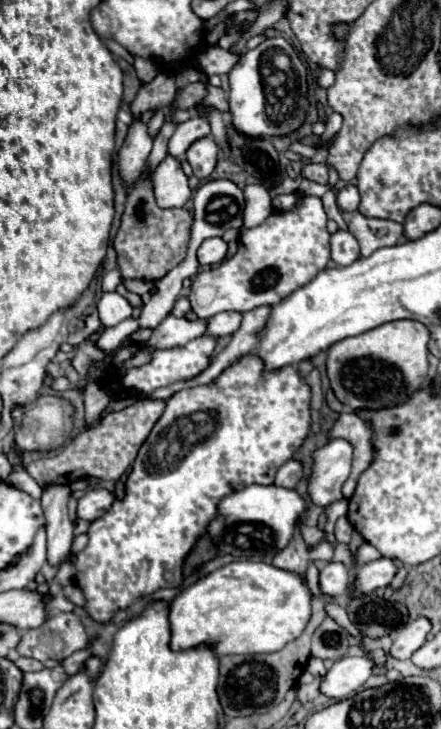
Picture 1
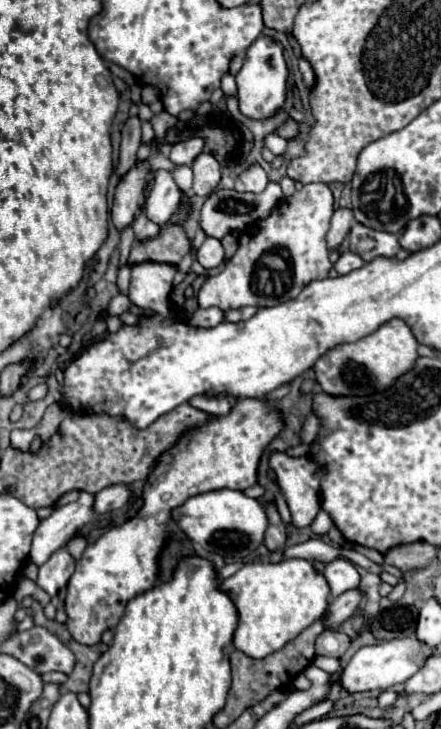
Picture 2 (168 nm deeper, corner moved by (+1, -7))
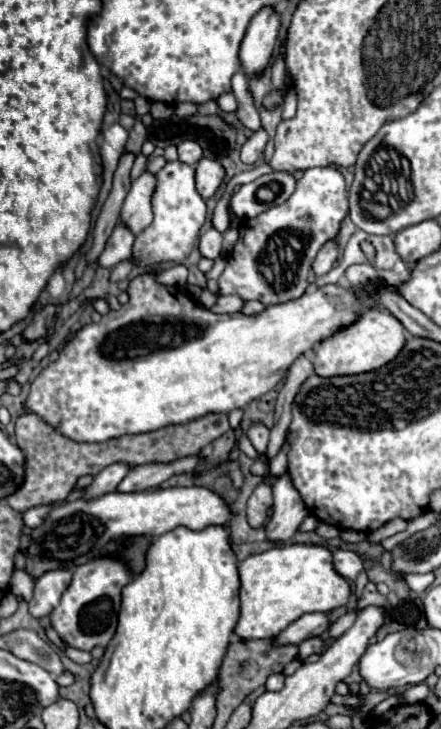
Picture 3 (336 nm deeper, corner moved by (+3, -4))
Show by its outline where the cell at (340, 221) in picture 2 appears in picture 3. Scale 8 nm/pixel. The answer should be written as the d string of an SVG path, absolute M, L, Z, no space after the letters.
M331 239L331 241L327 241L327 243L321 247L321 251L317 253L317 257L315 257L315 261L313 261L313 273L315 273L317 277L323 277L325 273L331 271L331 267L333 267L335 261L337 261L337 241Z

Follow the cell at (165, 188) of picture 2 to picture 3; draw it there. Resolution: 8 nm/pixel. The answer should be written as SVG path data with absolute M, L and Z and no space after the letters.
M143 173L133 181L119 215L119 223L123 223L133 235L141 233L153 221L151 211L151 195L155 191L155 175Z

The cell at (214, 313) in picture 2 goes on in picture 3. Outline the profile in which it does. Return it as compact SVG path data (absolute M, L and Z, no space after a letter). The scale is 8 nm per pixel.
M221 295L217 299L217 303L211 307L213 313L237 313L241 311L245 305L245 299L241 299L239 295Z

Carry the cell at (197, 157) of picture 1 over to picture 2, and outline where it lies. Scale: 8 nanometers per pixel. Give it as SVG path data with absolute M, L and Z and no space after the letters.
M201 152L191 168L193 168L193 192L197 196L209 196L221 180L219 162L211 158L211 154Z

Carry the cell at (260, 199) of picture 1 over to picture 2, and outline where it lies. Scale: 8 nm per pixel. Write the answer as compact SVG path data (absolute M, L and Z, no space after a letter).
M253 166L249 170L245 170L237 180L235 180L235 190L237 192L253 192L253 194L261 194L267 186L269 178L263 172L261 166Z

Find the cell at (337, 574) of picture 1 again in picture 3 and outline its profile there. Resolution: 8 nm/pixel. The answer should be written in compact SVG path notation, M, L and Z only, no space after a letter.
M343 549L333 551L333 555L335 555L335 561L333 563L335 563L337 573L343 575L345 579L349 579L349 581L355 581L357 573L363 569L363 559L357 553L343 551Z

